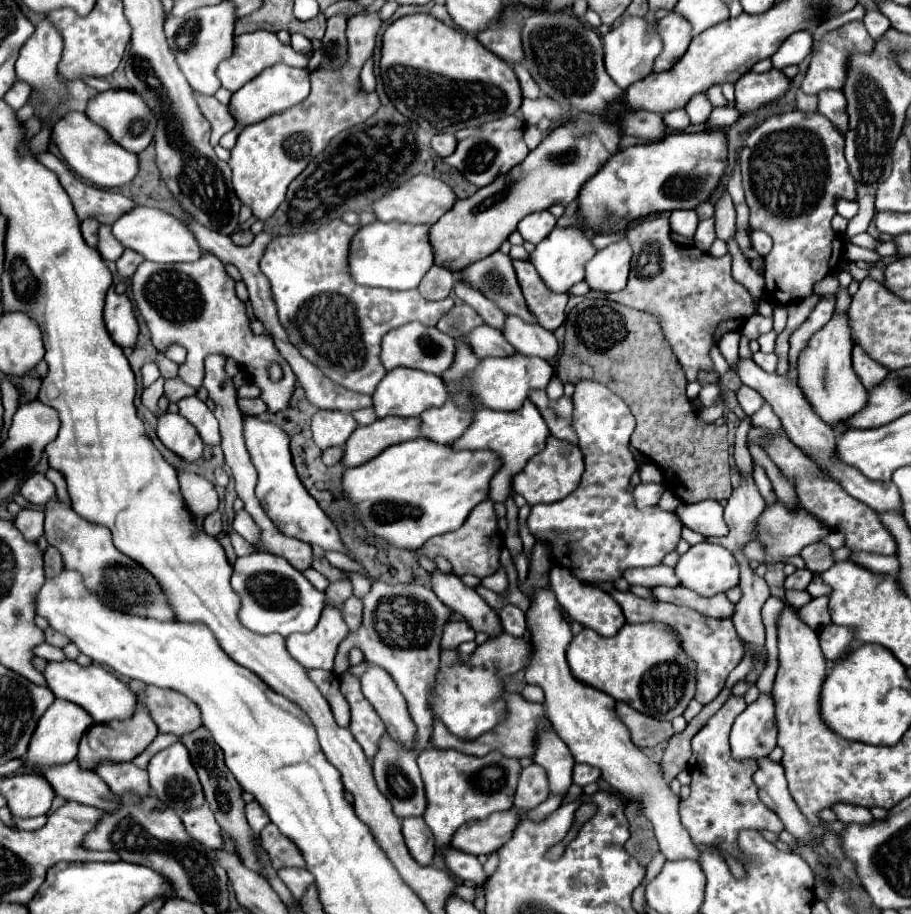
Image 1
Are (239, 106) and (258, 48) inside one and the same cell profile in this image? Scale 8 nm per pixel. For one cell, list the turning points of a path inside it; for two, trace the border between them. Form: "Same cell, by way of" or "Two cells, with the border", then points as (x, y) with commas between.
Two cells, with the border (233, 94), (244, 87), (244, 85), (247, 85), (252, 79), (258, 77), (268, 67), (283, 63), (292, 67), (308, 68)

